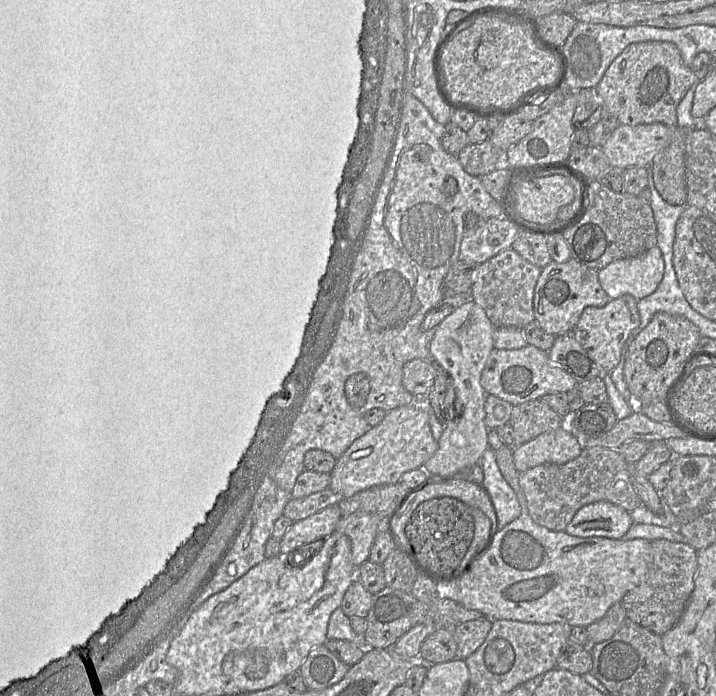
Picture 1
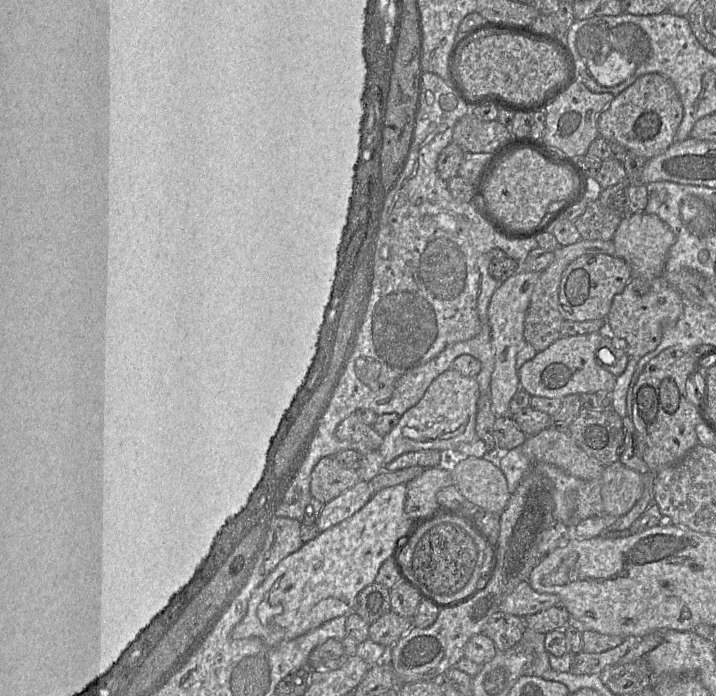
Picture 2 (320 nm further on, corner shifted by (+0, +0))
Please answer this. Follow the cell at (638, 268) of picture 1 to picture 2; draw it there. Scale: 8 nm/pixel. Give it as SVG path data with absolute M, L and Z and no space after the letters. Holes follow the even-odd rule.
M645 212L624 215L613 237L616 257L629 265L633 277L645 279L662 278L669 250L675 242L670 227L657 215Z

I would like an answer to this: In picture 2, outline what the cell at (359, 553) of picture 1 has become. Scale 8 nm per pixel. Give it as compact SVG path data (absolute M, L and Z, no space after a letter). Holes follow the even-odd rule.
M450 461L442 466L427 468L416 479L407 483L405 511L410 518L430 517L444 508L437 500L438 492L453 484Z

